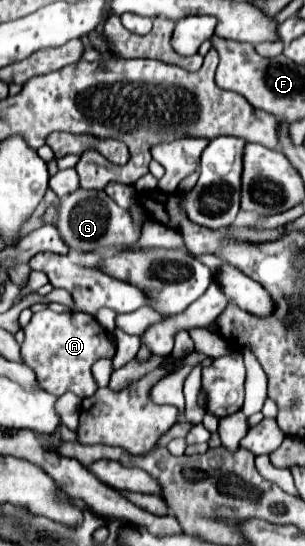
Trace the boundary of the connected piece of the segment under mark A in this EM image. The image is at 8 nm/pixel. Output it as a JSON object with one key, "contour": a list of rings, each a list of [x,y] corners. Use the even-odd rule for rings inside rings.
{"contour":[[[51,309],[33,313],[29,325],[25,327],[25,341],[21,347],[41,389],[53,395],[71,391],[79,397],[91,397],[91,393],[97,391],[91,375],[93,363],[97,359],[111,359],[117,353],[113,337],[97,323],[93,315],[79,311],[55,313]]]}

